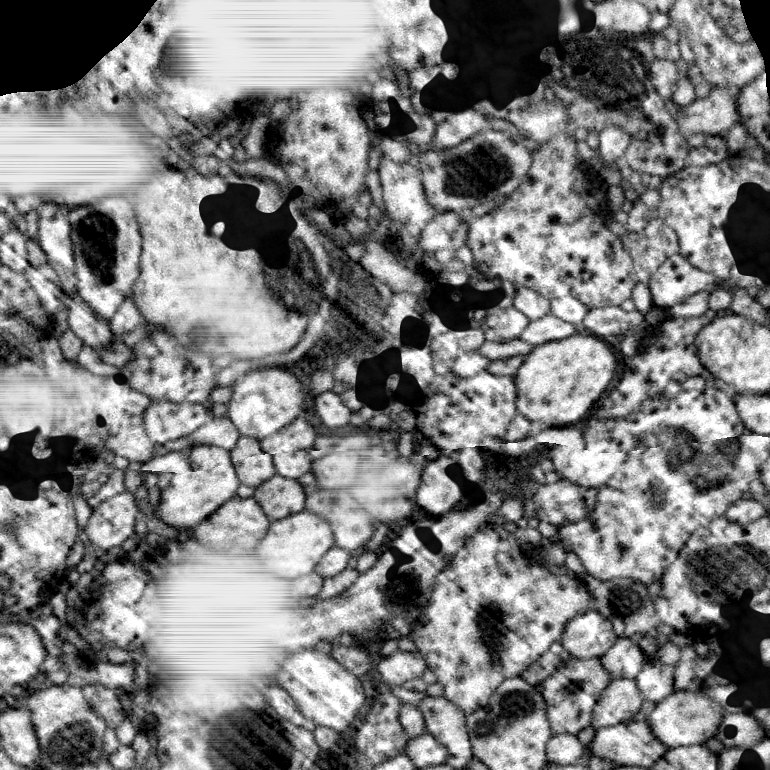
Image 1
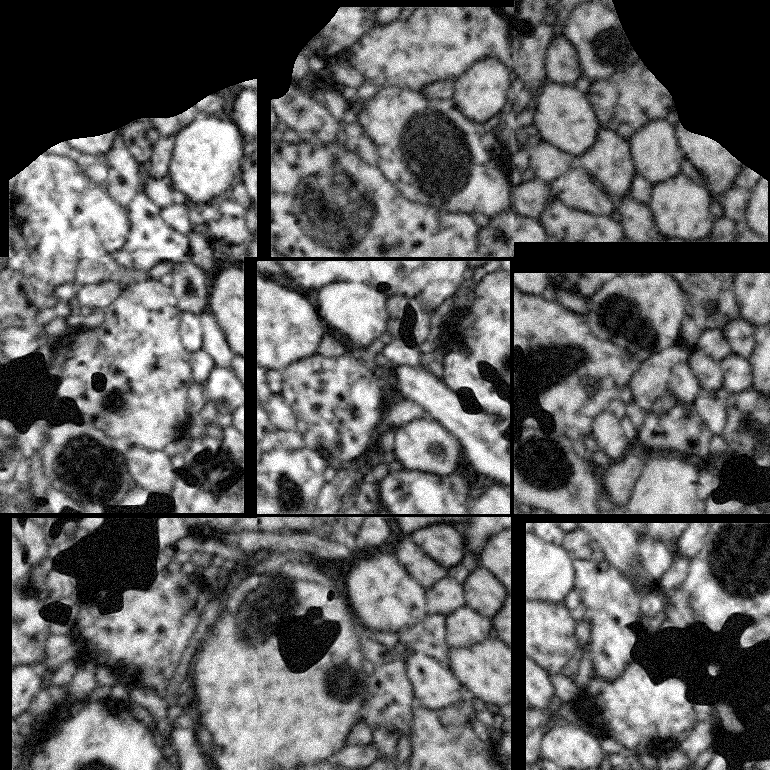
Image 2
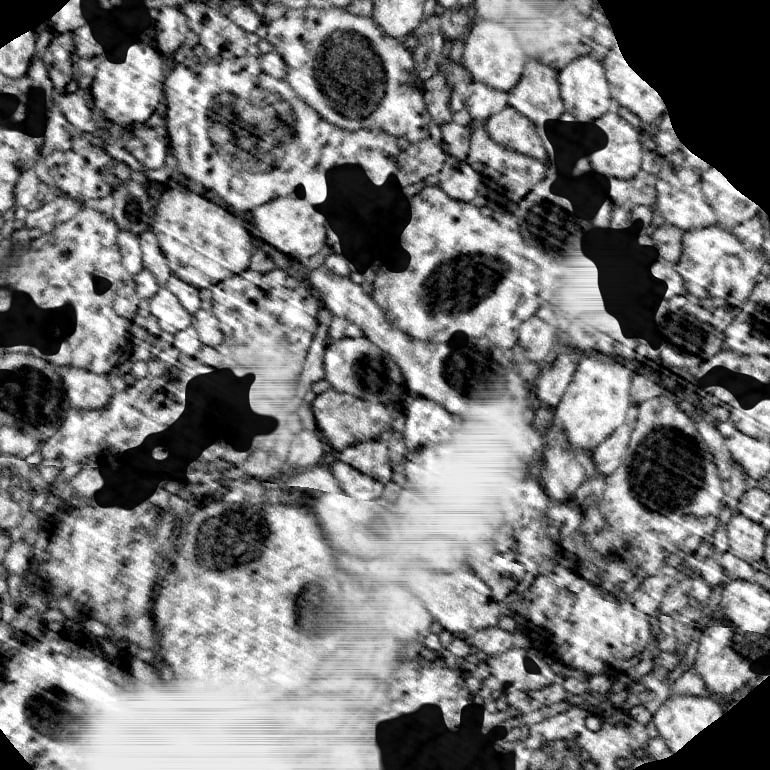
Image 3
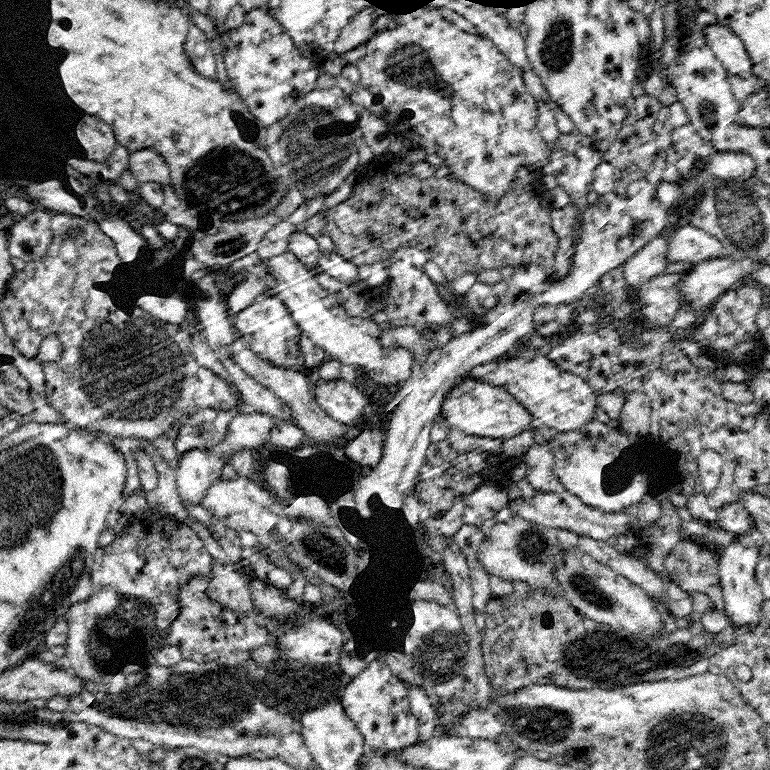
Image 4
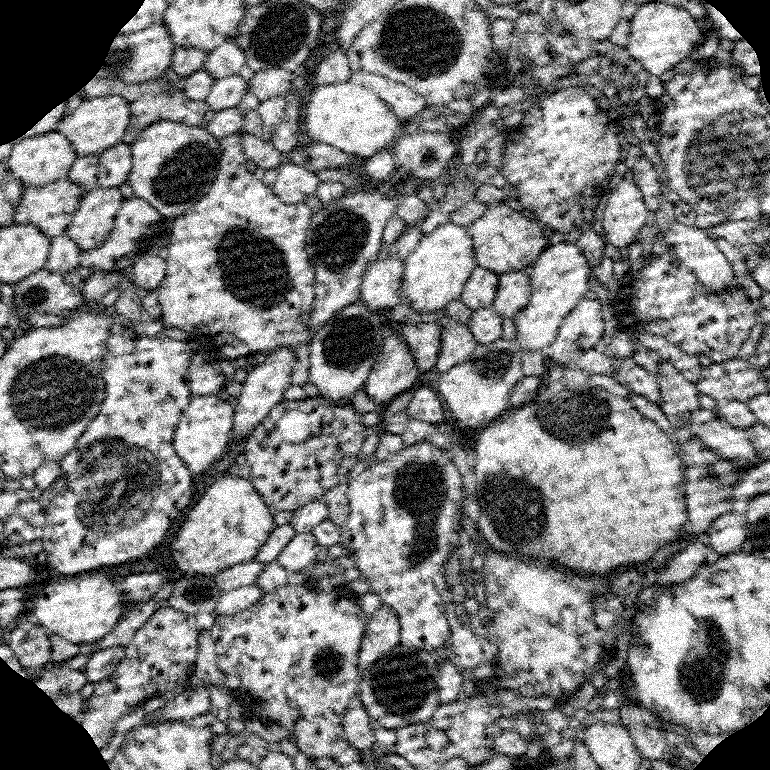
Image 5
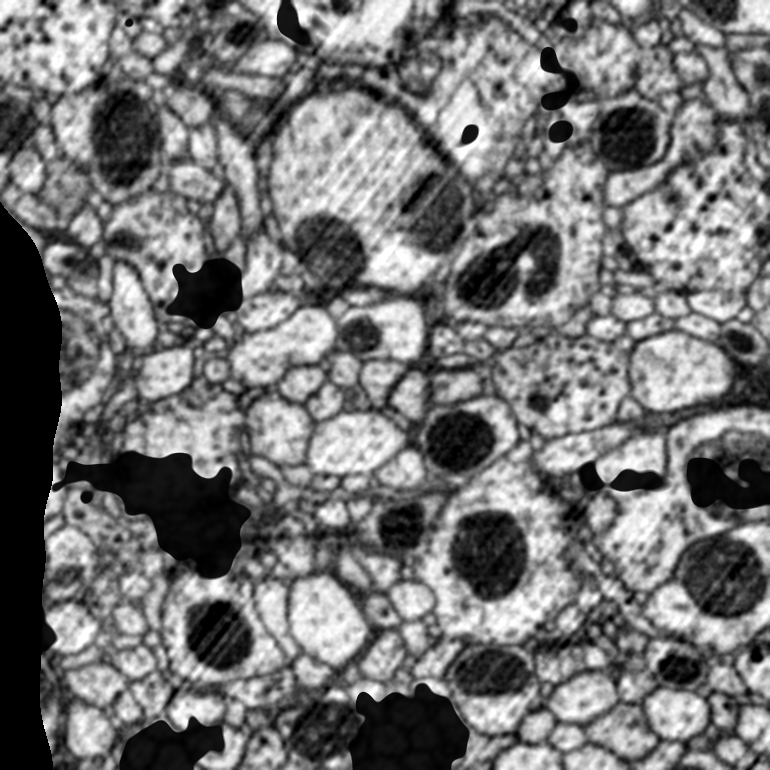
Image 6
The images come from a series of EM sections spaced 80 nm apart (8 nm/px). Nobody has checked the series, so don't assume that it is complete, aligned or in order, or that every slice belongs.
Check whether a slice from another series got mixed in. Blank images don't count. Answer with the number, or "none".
4

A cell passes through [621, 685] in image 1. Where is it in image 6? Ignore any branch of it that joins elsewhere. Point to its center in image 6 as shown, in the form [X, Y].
[590, 696]

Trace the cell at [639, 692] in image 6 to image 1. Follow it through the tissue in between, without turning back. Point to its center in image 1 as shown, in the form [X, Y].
[657, 683]

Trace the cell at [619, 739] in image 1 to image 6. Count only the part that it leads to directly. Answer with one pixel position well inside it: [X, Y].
[624, 730]

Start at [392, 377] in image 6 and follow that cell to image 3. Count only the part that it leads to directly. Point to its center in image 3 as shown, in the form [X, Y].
[362, 489]

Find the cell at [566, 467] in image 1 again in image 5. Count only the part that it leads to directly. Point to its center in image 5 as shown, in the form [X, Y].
[200, 436]

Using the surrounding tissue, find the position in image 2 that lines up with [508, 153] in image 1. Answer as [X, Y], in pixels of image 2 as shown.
[62, 445]

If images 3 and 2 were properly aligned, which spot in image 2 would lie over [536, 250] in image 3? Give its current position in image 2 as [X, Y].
[608, 339]

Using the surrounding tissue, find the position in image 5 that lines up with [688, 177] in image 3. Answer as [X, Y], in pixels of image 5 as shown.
[126, 46]

